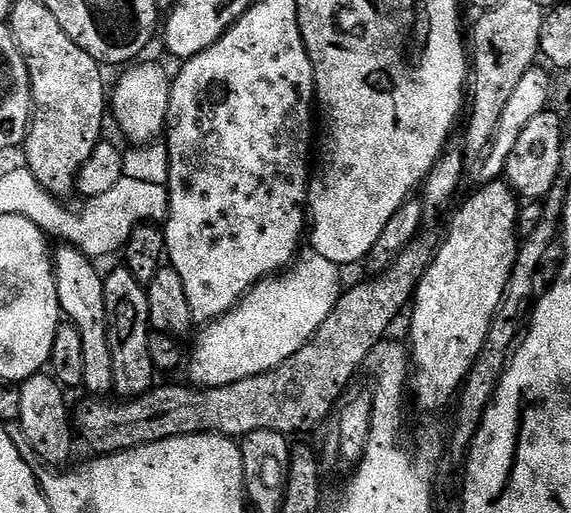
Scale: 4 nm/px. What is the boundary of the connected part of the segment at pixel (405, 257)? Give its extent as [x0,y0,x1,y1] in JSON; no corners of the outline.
[78,231,442,455]

